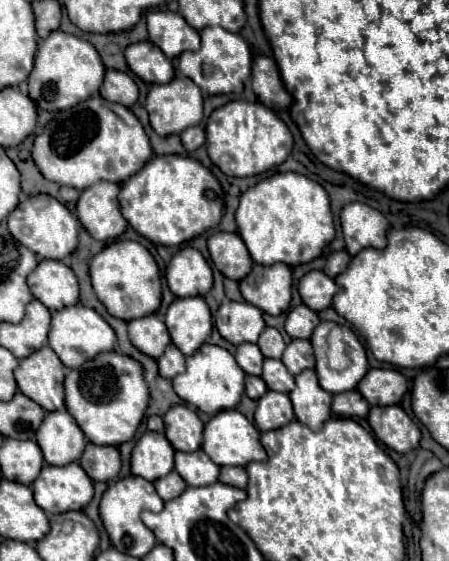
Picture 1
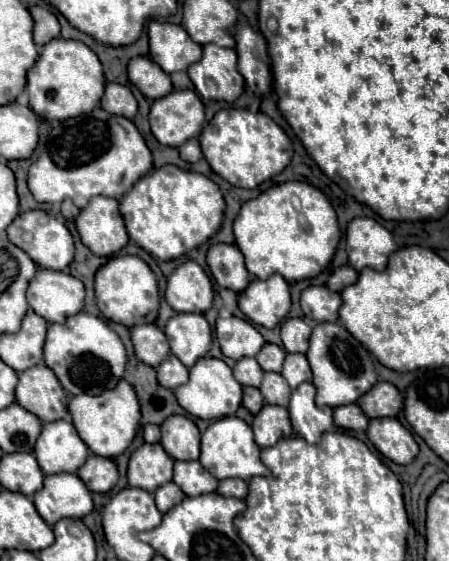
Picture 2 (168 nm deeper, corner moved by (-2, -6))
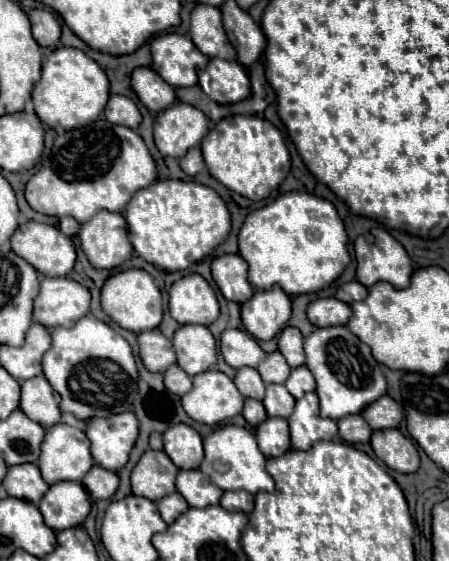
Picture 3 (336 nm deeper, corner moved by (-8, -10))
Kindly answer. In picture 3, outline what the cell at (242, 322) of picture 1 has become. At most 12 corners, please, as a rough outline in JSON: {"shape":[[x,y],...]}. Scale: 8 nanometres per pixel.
{"shape":[[227,328],[221,352],[229,366],[257,368],[265,360],[245,330]]}

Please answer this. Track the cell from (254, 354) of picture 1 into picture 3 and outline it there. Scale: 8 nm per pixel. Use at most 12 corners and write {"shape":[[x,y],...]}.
{"shape":[[239,368],[233,382],[245,398],[263,400],[257,368]]}

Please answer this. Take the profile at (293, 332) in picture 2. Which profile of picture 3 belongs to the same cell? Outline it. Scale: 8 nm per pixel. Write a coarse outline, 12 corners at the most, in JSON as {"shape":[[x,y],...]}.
{"shape":[[285,326],[279,336],[279,352],[289,366],[305,364],[303,334]]}

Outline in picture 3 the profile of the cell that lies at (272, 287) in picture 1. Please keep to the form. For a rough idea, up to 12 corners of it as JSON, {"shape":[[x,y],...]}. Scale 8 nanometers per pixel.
{"shape":[[279,288],[259,290],[241,304],[245,330],[275,338],[291,318]]}

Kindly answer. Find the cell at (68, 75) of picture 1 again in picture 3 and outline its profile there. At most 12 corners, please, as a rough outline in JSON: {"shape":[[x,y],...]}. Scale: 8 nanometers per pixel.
{"shape":[[59,46],[33,106],[51,128],[93,122],[109,100],[103,68]]}

